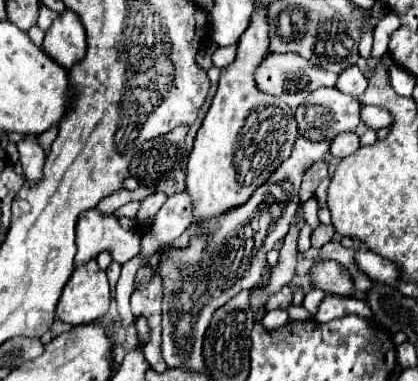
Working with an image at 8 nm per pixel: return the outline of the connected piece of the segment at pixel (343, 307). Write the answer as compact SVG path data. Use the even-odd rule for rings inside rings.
M326 294L320 302L316 320L318 322L332 322L336 318L342 318L346 314L358 314L360 318L374 318L372 310L366 302L356 300L356 298L344 298L344 296L334 296L334 294Z

